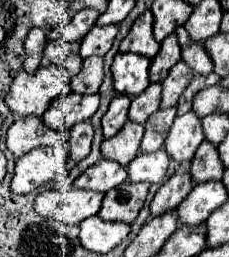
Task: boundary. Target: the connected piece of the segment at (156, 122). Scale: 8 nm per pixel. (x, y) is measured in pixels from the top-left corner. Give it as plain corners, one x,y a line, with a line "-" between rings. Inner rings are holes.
174,107
160,109
160,111
156,111
154,115
148,117
148,121
144,125
144,129
146,129
144,139
142,139
142,145
140,145
142,153
152,153
152,151
162,149
164,139
166,139
168,131
170,131
170,125
172,125
174,117
176,117

